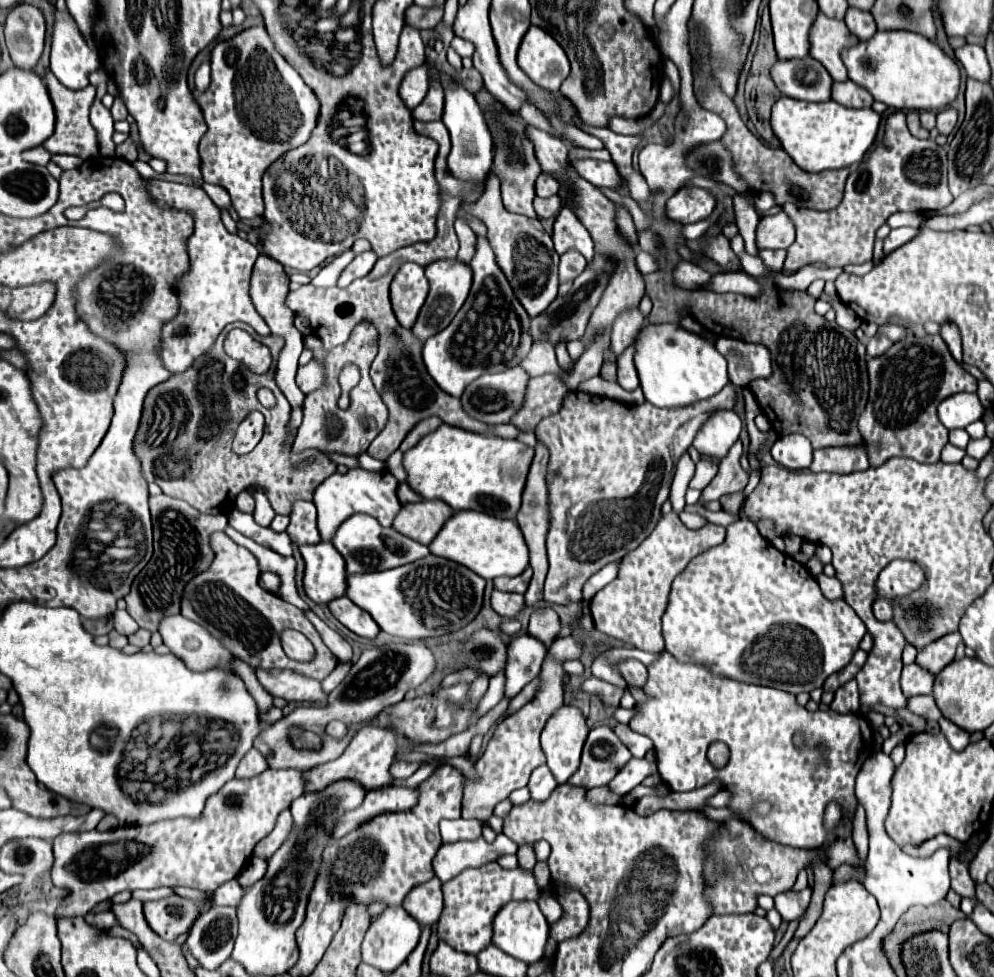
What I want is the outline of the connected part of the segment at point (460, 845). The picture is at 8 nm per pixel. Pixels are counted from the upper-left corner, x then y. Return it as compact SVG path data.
M497 834L495 842L487 842L485 838L477 838L473 842L455 842L455 844L443 844L433 858L435 876L441 882L447 882L455 878L465 868L483 866L489 862L495 862L503 854L515 854L517 844L507 838L505 834Z

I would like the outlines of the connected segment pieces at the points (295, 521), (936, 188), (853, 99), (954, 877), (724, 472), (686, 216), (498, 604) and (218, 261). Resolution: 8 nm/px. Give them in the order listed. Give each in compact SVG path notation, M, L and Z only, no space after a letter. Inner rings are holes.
M295 502L293 512L291 512L291 524L287 534L293 538L297 546L305 544L319 544L319 530L317 530L317 510L313 502Z
M905 112L887 118L883 142L863 160L847 178L845 196L833 210L821 212L785 204L783 210L797 230L797 240L787 248L785 272L797 272L805 264L821 262L825 266L865 264L873 260L873 242L879 226L899 210L931 212L947 208L953 202L947 182L947 158L933 140L917 140L909 134Z
M835 82L831 90L831 98L847 108L871 108L873 96L867 90L861 90L855 82Z
M951 857L949 862L949 874L951 878L951 888L959 894L959 896L969 896L969 898L977 898L975 896L975 882L969 876L969 863Z
M737 442L733 450L729 450L729 454L719 462L717 476L709 482L709 486L703 488L701 498L697 500L699 508L705 508L705 504L711 500L719 500L723 494L739 492L747 486L749 474L741 468L739 458L741 458L741 442Z
M683 186L667 200L667 210L669 218L677 218L681 224L691 224L705 220L715 210L715 204L711 192L697 186Z
M493 590L491 606L499 616L515 618L517 612L523 608L523 596L521 594L509 594L509 592L501 592L501 590Z
M149 180L145 184L145 192L149 192L151 200L163 210L185 210L195 220L195 230L191 240L187 242L189 250L189 272L185 272L177 282L179 296L179 312L173 320L163 324L161 342L155 348L163 366L171 374L181 374L193 366L193 362L207 354L221 330L229 322L247 322L257 334L269 336L271 330L265 320L255 312L253 302L249 300L249 276L251 268L259 256L259 250L241 236L229 234L221 222L219 208L211 202L211 198L203 192L203 188L187 186L179 182L165 180Z

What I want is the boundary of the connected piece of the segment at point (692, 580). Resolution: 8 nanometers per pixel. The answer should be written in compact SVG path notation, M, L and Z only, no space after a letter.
M747 518L727 526L727 538L721 546L715 546L689 562L671 586L669 604L663 614L665 650L679 660L703 662L717 674L749 684L773 686L789 694L821 688L831 674L851 662L865 632L863 620L857 618L855 610L847 606L845 600L829 602L821 594L809 568L771 546Z

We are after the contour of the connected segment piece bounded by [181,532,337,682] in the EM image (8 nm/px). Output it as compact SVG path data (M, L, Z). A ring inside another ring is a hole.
M225 532L213 534L213 548L213 566L209 572L199 574L199 578L193 578L193 582L189 582L189 588L185 588L181 614L201 626L207 626L215 638L221 638L221 642L225 642L225 646L229 646L229 650L233 650L233 654L247 662L251 668L291 670L319 682L325 680L335 670L337 658L323 644L319 632L305 616L305 612L289 602L283 602L281 596L263 590L257 584L257 578L261 574L257 558L247 548L235 544ZM285 628L295 628L313 642L317 650L313 662L299 664L285 656L281 646L281 632Z

